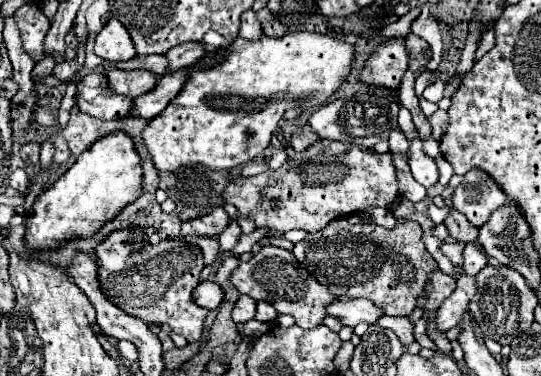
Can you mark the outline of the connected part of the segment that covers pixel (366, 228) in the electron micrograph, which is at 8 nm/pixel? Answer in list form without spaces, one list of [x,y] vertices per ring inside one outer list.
[[[347,216],[329,222],[321,232],[311,232],[305,240],[297,242],[293,248],[293,256],[299,264],[307,268],[307,272],[329,288],[329,292],[337,298],[367,298],[373,300],[385,314],[389,316],[409,316],[415,308],[417,298],[425,288],[425,280],[429,272],[437,268],[433,256],[425,250],[423,230],[417,222],[397,222],[393,228],[383,228],[377,224],[353,224]]]

